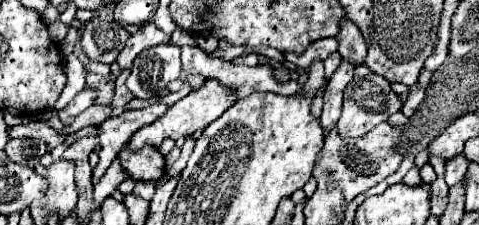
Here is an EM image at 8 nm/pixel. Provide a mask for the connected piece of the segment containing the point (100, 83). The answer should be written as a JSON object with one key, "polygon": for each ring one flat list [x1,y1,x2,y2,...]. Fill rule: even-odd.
{"polygon":[[86,73,86,85,98,93,96,105,110,105,114,97,114,79,116,75,96,75,96,73]]}

